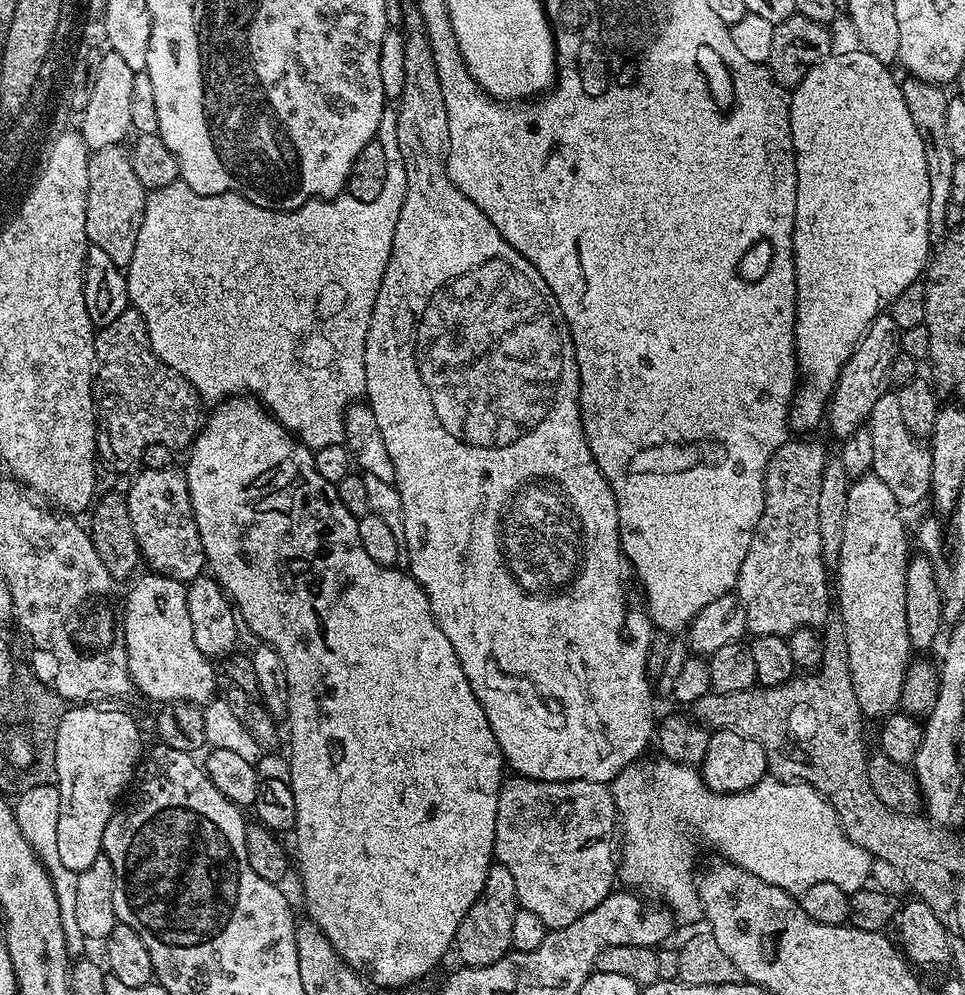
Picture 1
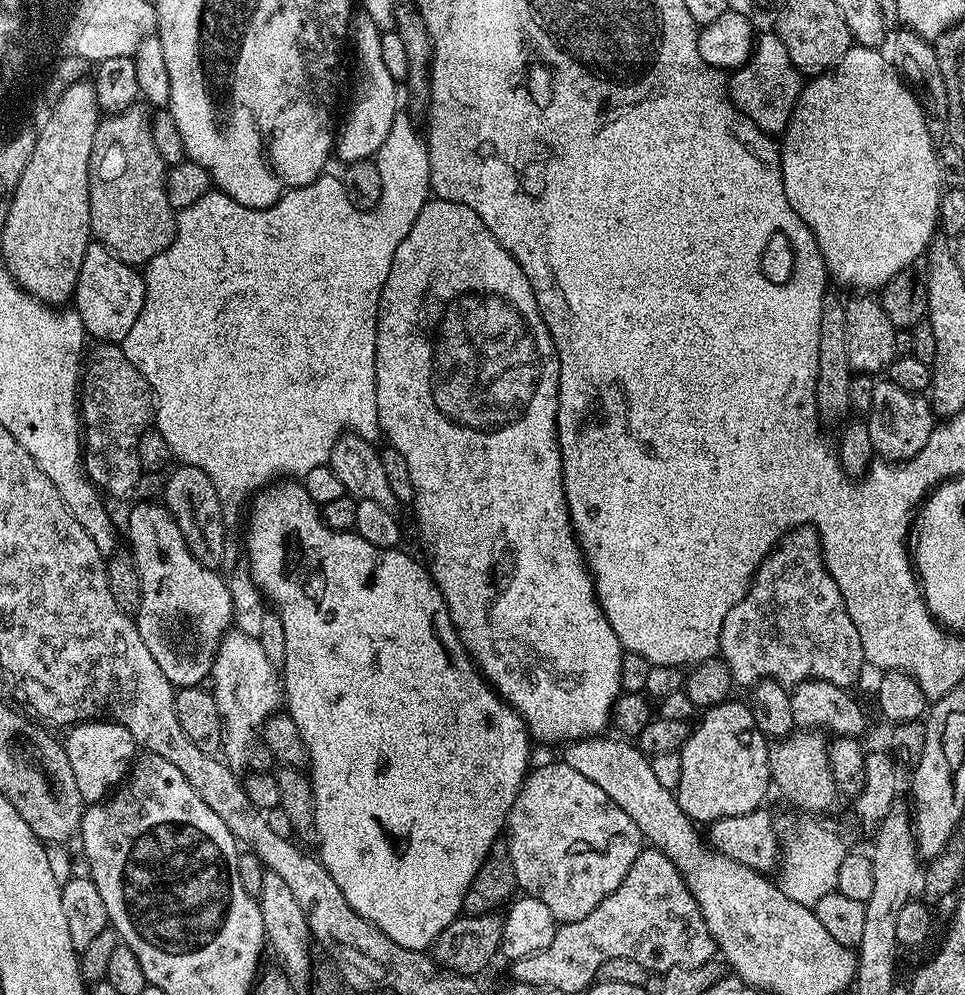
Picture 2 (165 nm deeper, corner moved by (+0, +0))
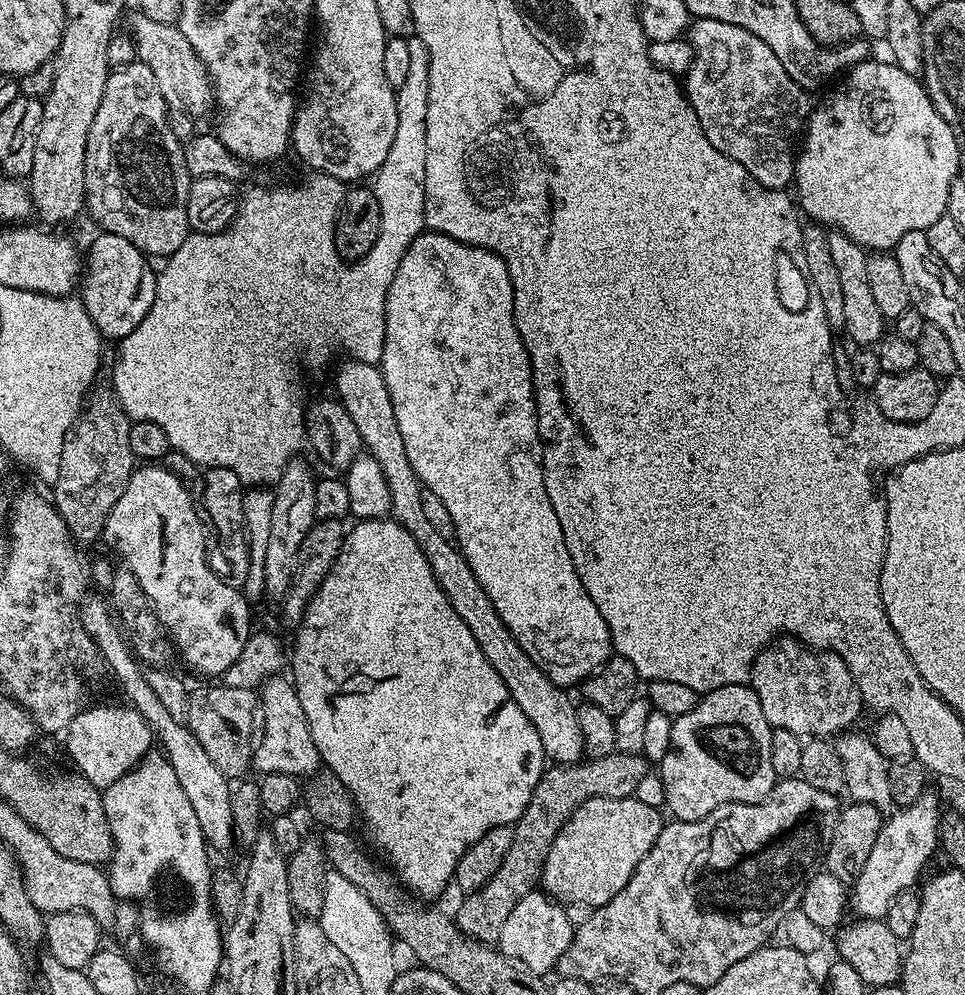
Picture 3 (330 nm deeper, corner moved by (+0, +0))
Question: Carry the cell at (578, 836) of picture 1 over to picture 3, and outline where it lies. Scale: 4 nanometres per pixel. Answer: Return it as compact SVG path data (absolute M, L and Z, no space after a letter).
M595 796L582 802L582 806L578 806L572 817L558 830L546 854L542 877L543 891L565 906L588 904L589 909L601 908L606 902L610 902L610 898L614 898L614 894L618 894L618 890L622 890L622 886L626 886L626 882L630 882L638 862L642 862L650 846L658 842L658 834L666 823L665 817L662 818L660 815L662 815L661 809L645 806L642 802L638 802L635 796L626 798Z

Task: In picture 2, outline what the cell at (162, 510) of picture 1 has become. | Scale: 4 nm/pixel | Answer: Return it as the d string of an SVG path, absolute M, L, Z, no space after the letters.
M185 464L177 467L177 472L164 484L162 503L174 518L178 530L188 543L188 549L198 558L204 568L219 569L224 560L224 511L220 505L218 494L214 490L214 482L202 470Z

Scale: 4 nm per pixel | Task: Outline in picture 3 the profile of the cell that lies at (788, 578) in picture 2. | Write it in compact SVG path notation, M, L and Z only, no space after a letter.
M795 638L777 639L758 654L752 664L750 687L758 694L762 714L772 729L790 730L801 738L843 733L862 713L860 691L844 659L831 650L807 647Z

